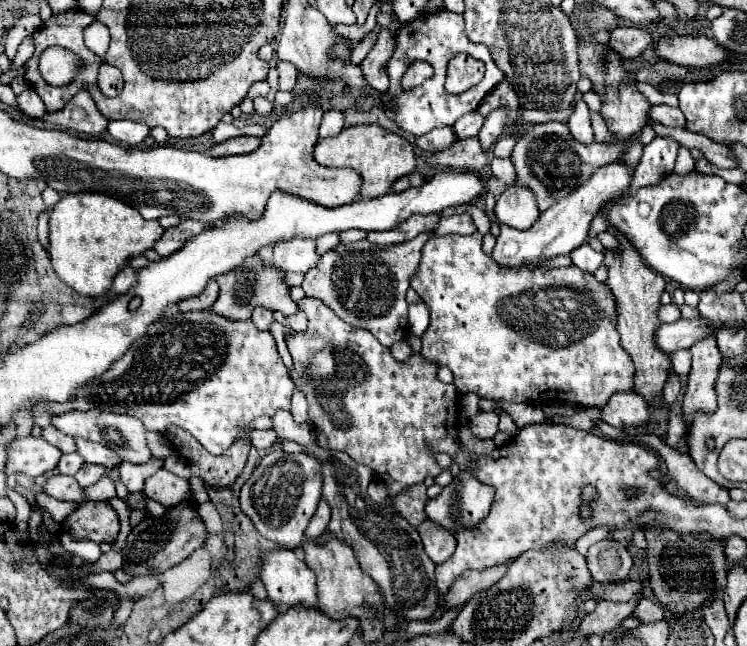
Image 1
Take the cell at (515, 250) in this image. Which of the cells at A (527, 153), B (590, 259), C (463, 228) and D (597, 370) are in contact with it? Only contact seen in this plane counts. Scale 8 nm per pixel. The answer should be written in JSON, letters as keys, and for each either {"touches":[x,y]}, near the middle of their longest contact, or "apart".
{"A":{"touches":[580,184]},"B":{"touches":[577,247]},"C":"apart","D":{"touches":[513,268]}}

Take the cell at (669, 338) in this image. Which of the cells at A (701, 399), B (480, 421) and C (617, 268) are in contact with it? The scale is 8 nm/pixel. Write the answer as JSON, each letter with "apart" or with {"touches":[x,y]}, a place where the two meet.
{"A":{"touches":[700,338]},"B":"apart","C":{"touches":[655,343]}}

